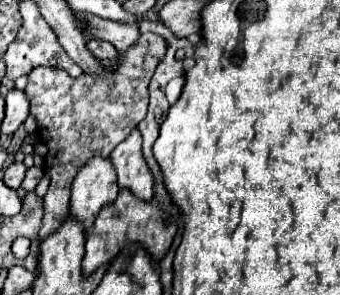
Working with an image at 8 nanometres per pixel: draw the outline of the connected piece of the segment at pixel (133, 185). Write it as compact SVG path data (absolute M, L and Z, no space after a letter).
M137 129L113 149L109 159L117 171L119 189L129 189L137 199L151 201L153 175L141 155L141 133Z

